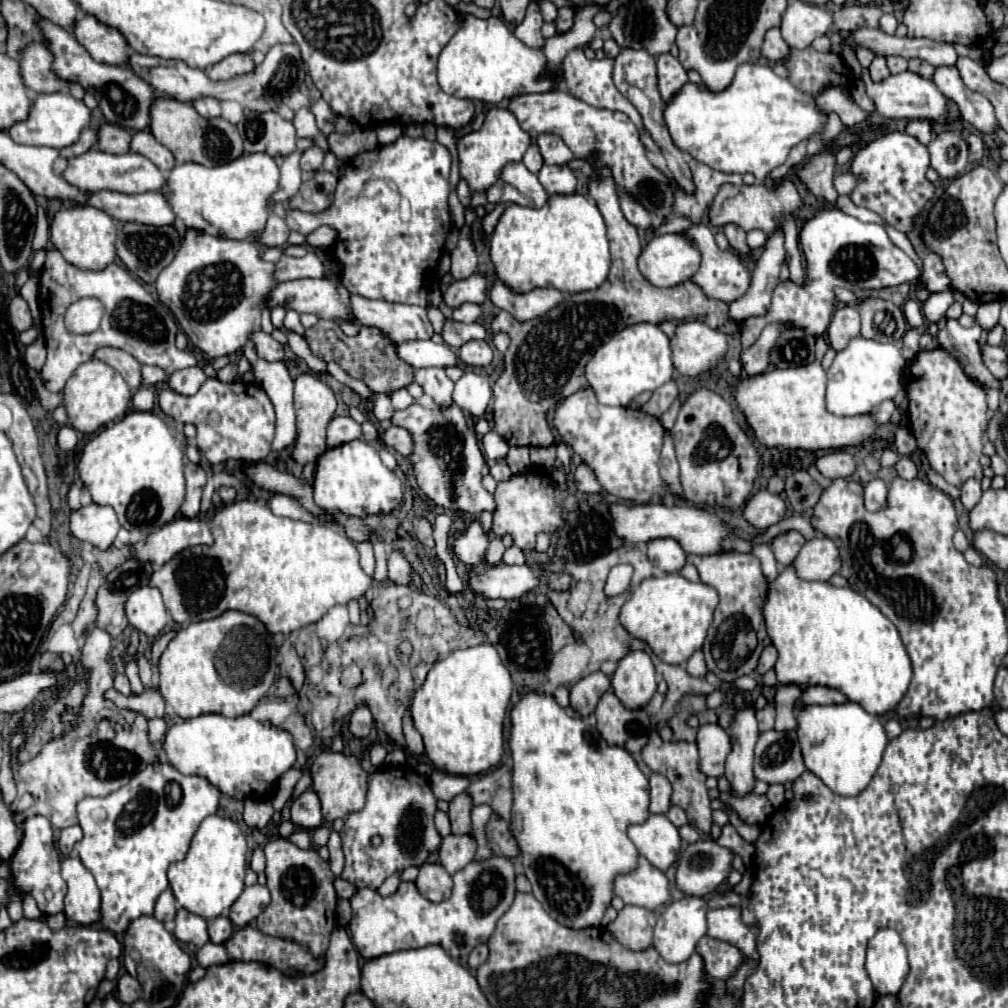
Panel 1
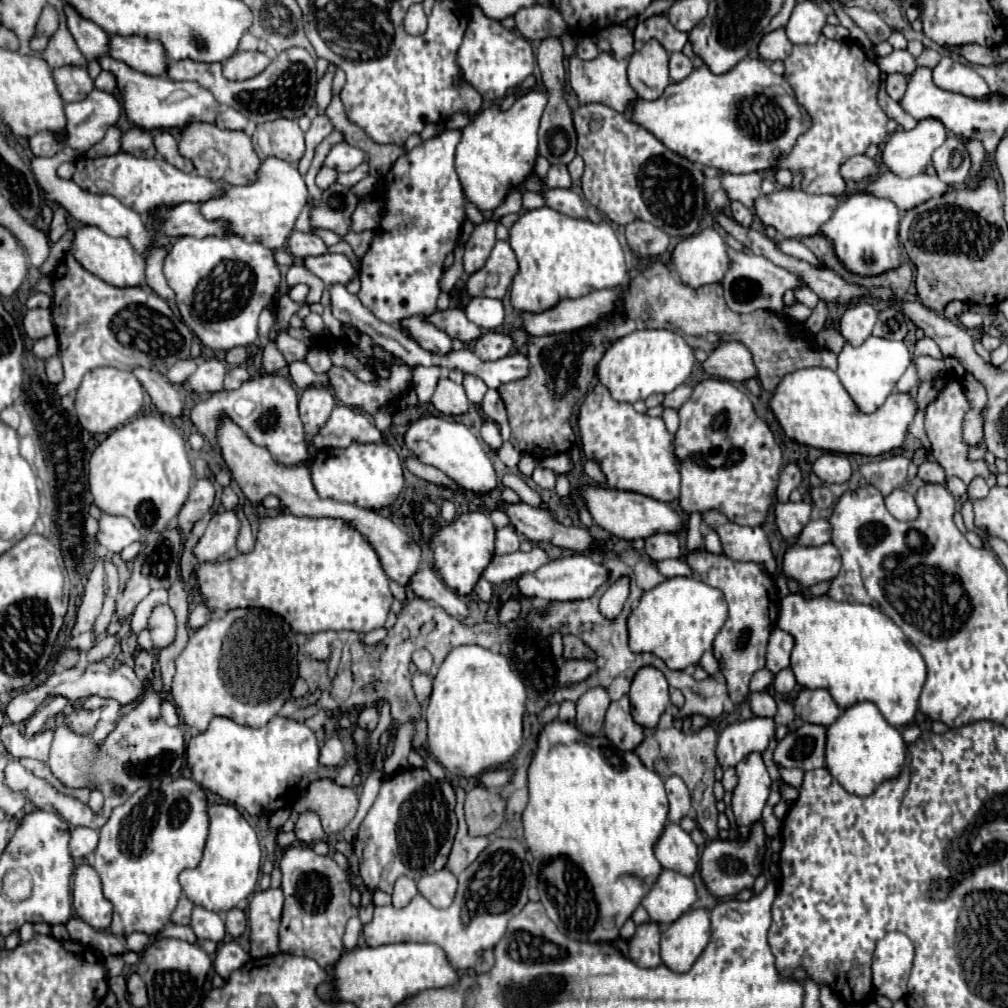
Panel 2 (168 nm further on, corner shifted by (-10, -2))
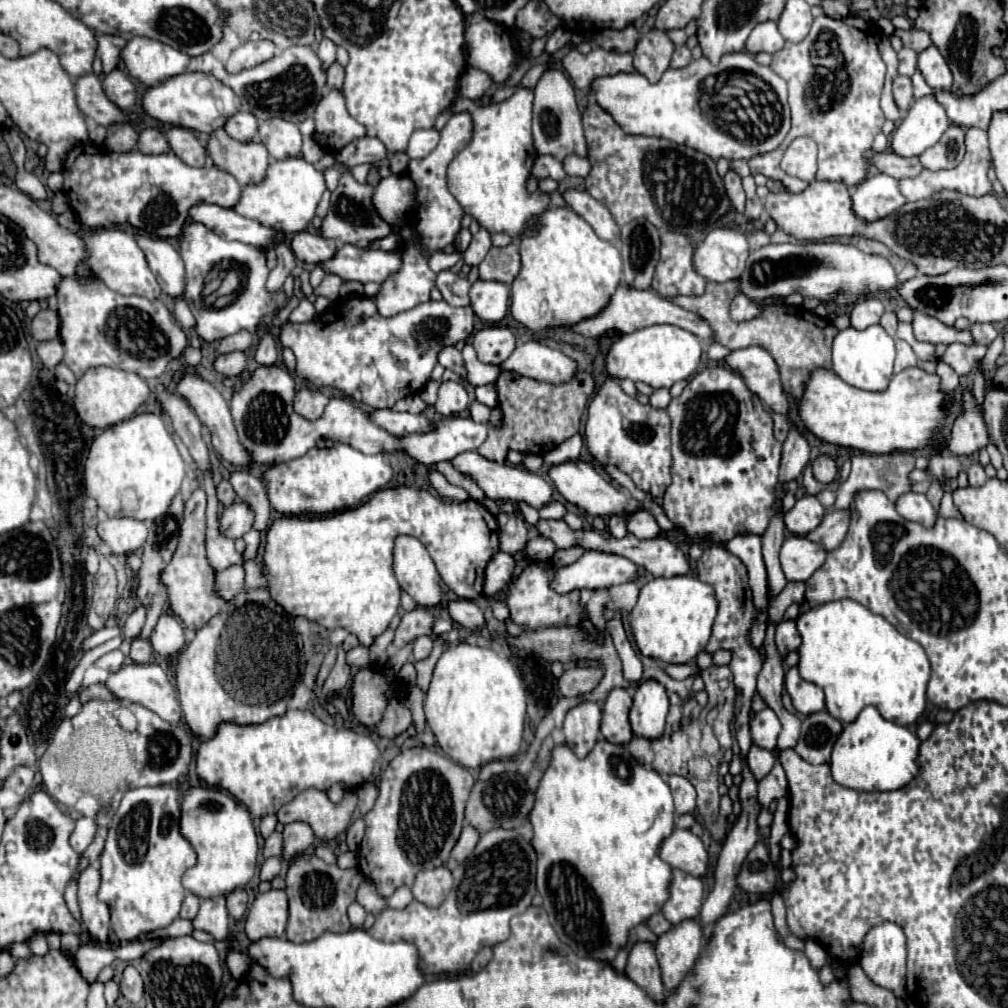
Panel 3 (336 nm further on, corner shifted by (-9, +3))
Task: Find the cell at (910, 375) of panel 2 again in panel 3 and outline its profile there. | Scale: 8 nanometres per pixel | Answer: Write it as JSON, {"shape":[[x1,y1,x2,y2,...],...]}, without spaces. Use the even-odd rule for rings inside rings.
{"shape":[[915,312,915,318,913,318,911,326,913,326,915,338,921,340,921,342,929,342,929,344,949,344,949,342,973,344,969,330,959,332,959,330,949,328,943,322,935,320,927,314,921,314,921,312]]}

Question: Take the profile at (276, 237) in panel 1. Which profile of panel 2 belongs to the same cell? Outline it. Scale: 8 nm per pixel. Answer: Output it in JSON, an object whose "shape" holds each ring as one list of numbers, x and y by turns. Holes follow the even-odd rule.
{"shape":[[292,231,288,239,288,251,296,259,306,259,306,257,320,257,328,251,324,241,318,235,306,235,300,231]]}

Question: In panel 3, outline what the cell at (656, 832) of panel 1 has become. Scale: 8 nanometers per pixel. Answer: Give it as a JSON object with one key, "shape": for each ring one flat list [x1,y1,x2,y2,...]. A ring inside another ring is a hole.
{"shape":[[675,828,673,834,663,842,659,856,671,868,679,868,691,876,703,876,707,870,707,852,703,842,691,834,691,830]]}

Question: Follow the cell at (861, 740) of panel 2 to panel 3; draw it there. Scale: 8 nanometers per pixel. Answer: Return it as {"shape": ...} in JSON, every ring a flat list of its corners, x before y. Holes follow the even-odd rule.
{"shape":[[867,706,859,712,857,720,845,724,831,754,833,778,847,788,873,792,873,790,897,790,903,788,919,770,915,756,919,750,919,738,905,726,885,720,875,706]]}

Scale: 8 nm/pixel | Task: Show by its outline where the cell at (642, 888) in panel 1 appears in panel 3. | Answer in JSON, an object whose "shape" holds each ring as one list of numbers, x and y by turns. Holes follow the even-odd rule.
{"shape":[[673,870,673,880,669,884,669,898,663,904,663,916,671,924,679,924,685,918,695,918,703,904,703,882,687,872]]}

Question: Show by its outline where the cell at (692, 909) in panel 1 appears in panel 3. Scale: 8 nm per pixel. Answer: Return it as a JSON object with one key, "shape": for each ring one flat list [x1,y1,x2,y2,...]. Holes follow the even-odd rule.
{"shape":[[695,918,679,922,657,938,655,954,661,966,663,984,669,992,675,990,679,982,687,976,687,972,693,968,703,948,703,942,703,926]]}

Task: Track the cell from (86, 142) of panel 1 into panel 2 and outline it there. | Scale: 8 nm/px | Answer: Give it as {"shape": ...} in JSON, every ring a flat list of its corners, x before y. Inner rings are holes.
{"shape":[[112,125,112,127,106,131,104,139,92,147,94,157,102,157,102,155,116,155,116,153,120,153,120,149,122,149,122,145,120,145,120,137,122,137,122,131,120,131,118,127,114,127,114,125]]}

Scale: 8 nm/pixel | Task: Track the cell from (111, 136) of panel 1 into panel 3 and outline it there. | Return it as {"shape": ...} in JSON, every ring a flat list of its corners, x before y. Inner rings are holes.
{"shape":[[145,128,139,132,137,150,141,150,143,154,163,154,163,152,169,152,169,144,159,130]]}

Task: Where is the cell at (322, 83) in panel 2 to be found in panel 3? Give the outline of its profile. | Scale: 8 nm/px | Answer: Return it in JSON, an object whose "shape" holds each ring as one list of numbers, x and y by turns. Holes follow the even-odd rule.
{"shape":[[323,38,319,44,319,50,317,50,319,58,323,60,323,70,329,70,329,66,335,62,335,52,337,52,337,46,331,40]]}

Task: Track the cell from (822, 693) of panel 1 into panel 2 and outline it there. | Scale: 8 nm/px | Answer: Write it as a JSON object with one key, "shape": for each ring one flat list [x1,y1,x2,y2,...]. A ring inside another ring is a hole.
{"shape":[[802,689,794,699,794,713,806,723,828,727,838,719,840,707,826,689]]}

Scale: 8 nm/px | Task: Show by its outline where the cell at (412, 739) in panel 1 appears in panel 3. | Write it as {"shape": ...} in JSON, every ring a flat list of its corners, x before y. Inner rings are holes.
{"shape":[[421,636,421,638,417,638,417,642,415,642,415,646,413,646,413,656,415,656,417,660,427,658,429,652,431,652,431,648,433,648,433,640,431,640,429,636]]}

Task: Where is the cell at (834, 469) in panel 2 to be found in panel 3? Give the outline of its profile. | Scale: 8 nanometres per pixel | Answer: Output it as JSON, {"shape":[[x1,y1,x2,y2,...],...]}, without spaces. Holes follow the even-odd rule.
{"shape":[[827,454,817,456,817,458,811,462,811,466,813,466,813,476,815,476,819,482,823,482,823,484,833,482,833,480,837,478,837,474,839,474,839,466,837,466,835,458,833,458,833,456,827,456]]}

